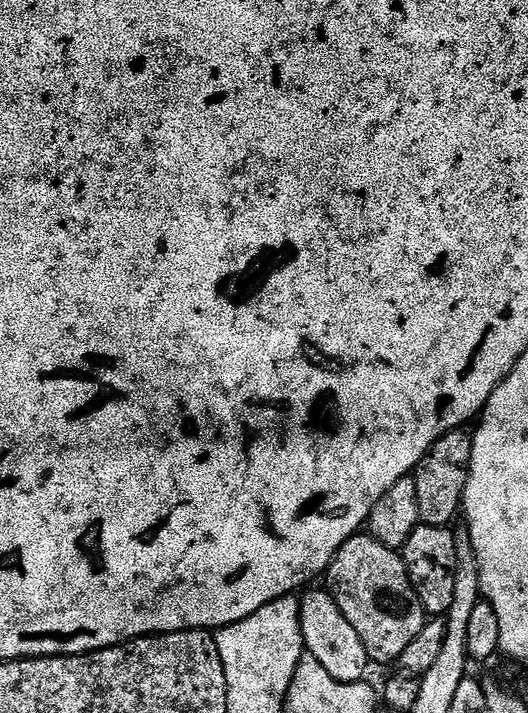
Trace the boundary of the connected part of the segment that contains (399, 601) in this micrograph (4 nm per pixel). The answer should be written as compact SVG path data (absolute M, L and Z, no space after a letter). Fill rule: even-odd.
M371 534L351 536L343 544L328 568L327 580L332 597L338 602L338 610L342 610L342 614L346 614L346 622L358 630L358 638L362 638L362 646L366 646L366 654L373 665L399 661L402 650L422 634L426 613L408 577L403 555L397 549L378 542Z

